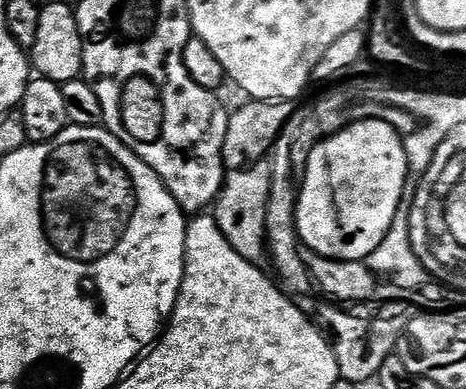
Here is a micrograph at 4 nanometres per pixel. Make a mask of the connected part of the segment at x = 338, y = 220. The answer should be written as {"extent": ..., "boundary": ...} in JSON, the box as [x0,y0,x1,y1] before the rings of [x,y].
{"extent":[296,120,408,261],"boundary":[[[356,120],[347,126],[342,127],[340,131],[330,136],[325,136],[320,143],[316,144],[309,154],[309,162],[305,167],[305,174],[302,183],[298,188],[298,199],[296,202],[296,232],[299,236],[299,243],[304,248],[314,250],[323,256],[331,256],[341,260],[362,260],[367,261],[370,254],[374,254],[374,250],[378,250],[378,246],[382,242],[382,238],[386,238],[386,234],[390,230],[390,226],[396,219],[400,208],[400,199],[404,196],[404,187],[408,184],[408,152],[404,149],[406,144],[405,137],[399,136],[394,130],[394,126],[390,126],[386,122],[378,122],[377,120]]]}

